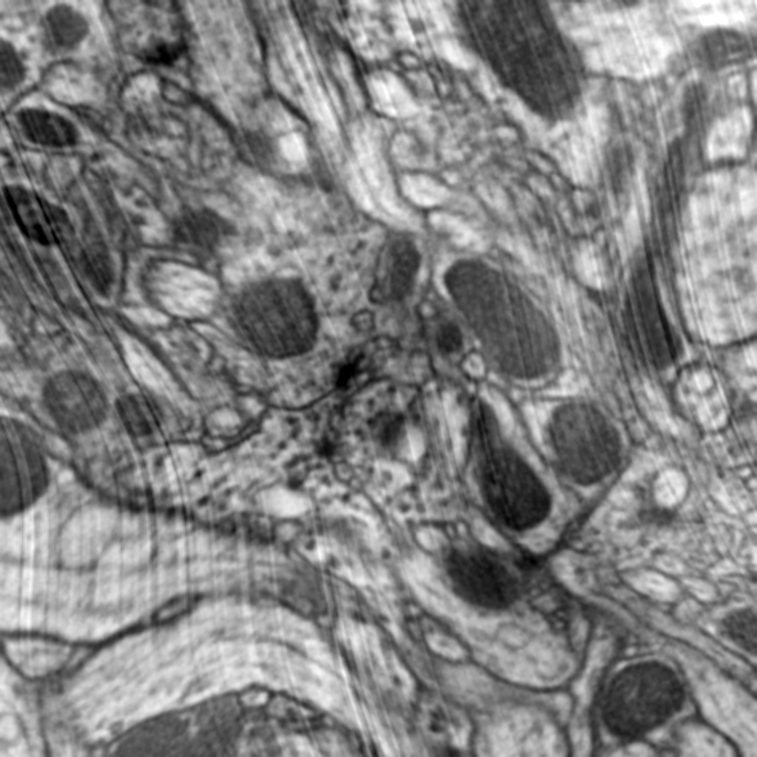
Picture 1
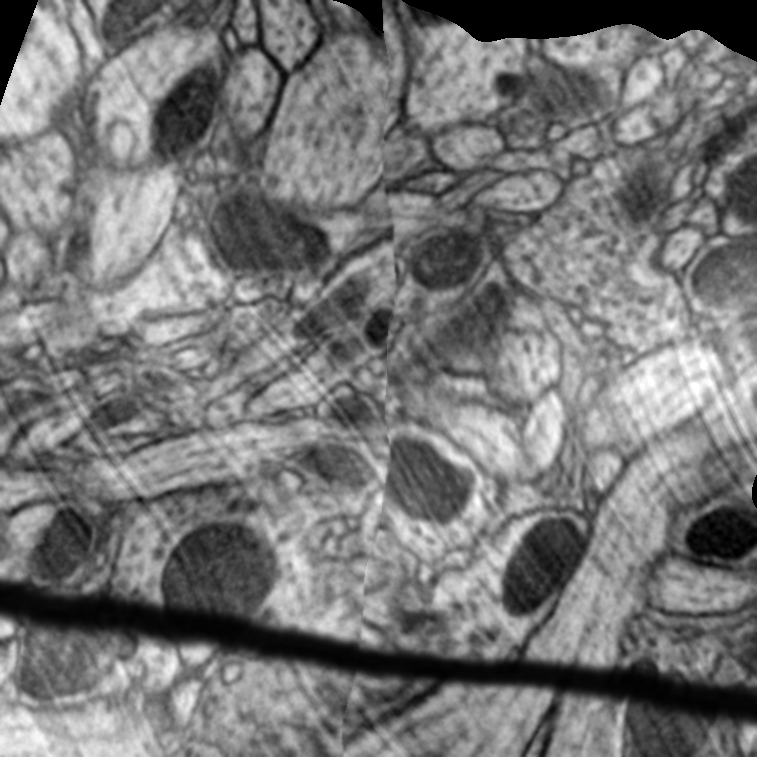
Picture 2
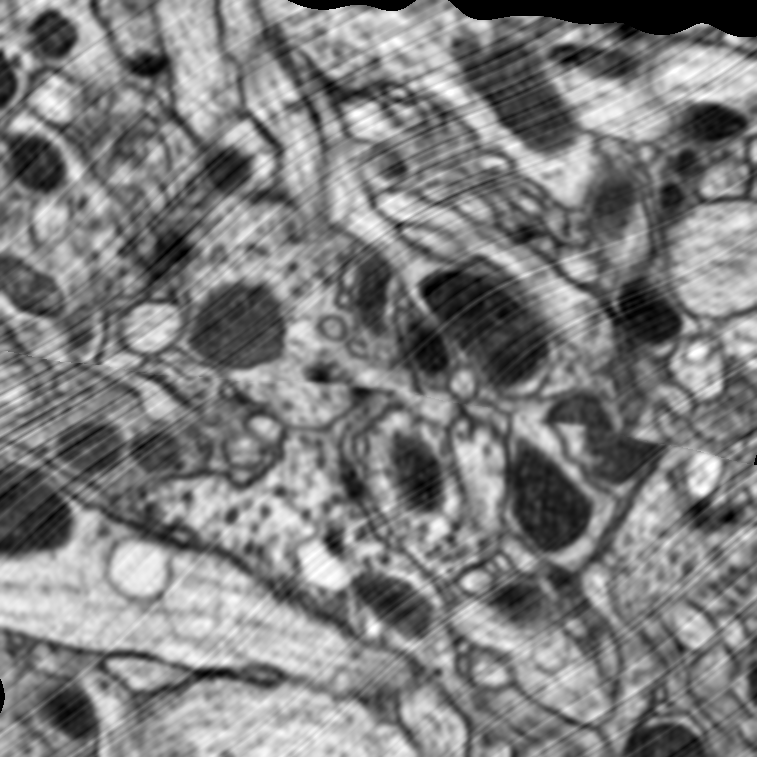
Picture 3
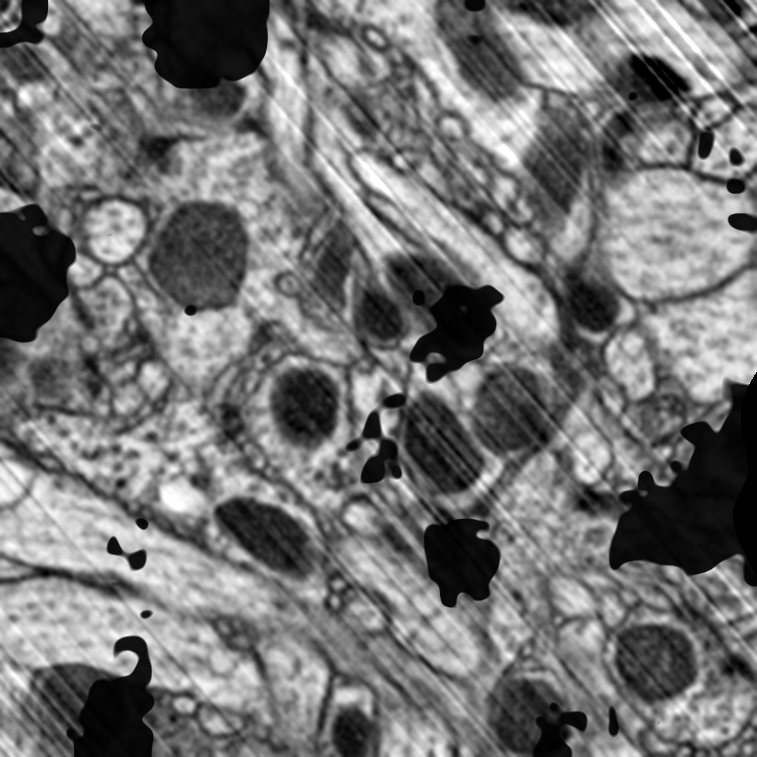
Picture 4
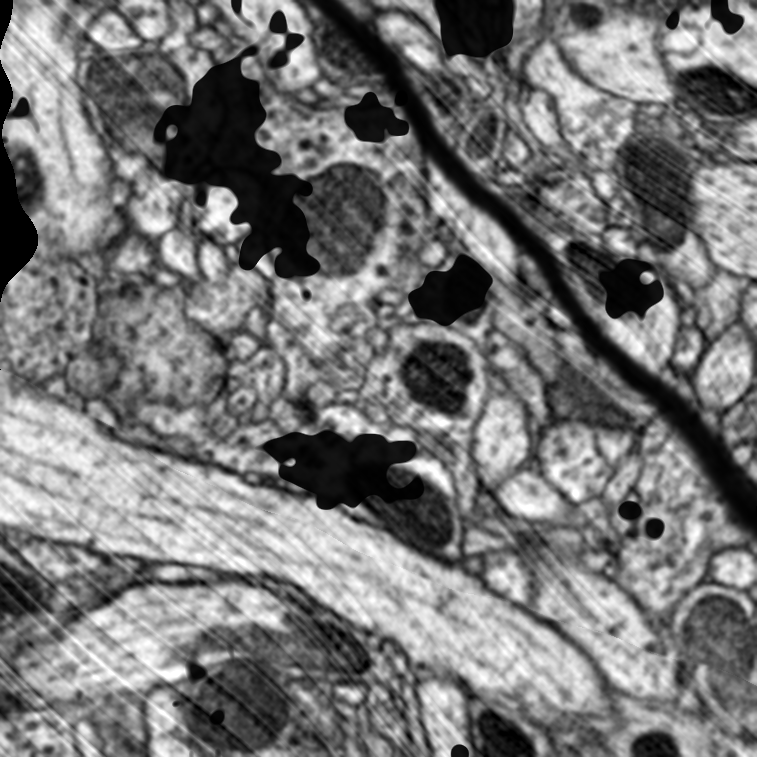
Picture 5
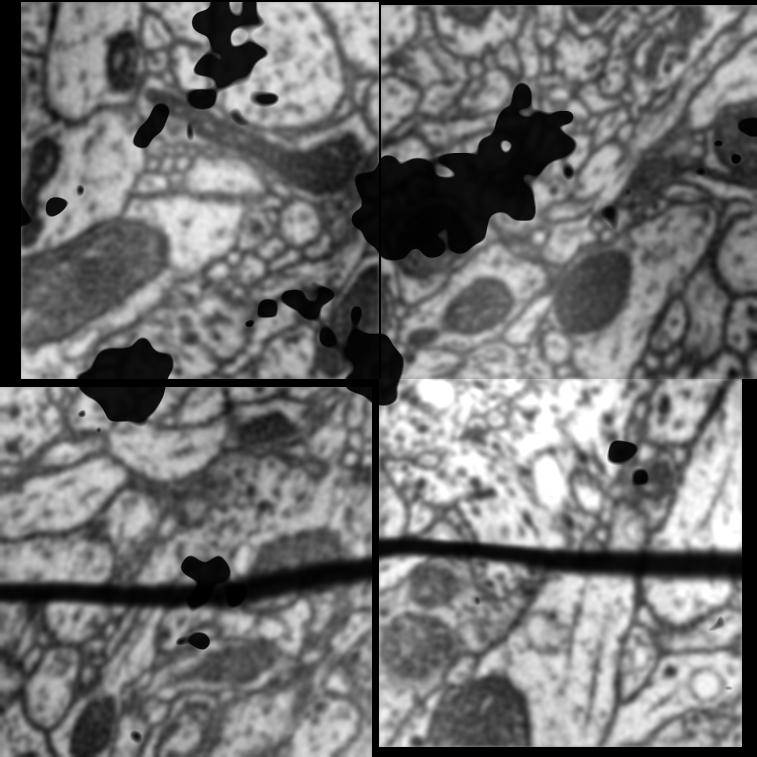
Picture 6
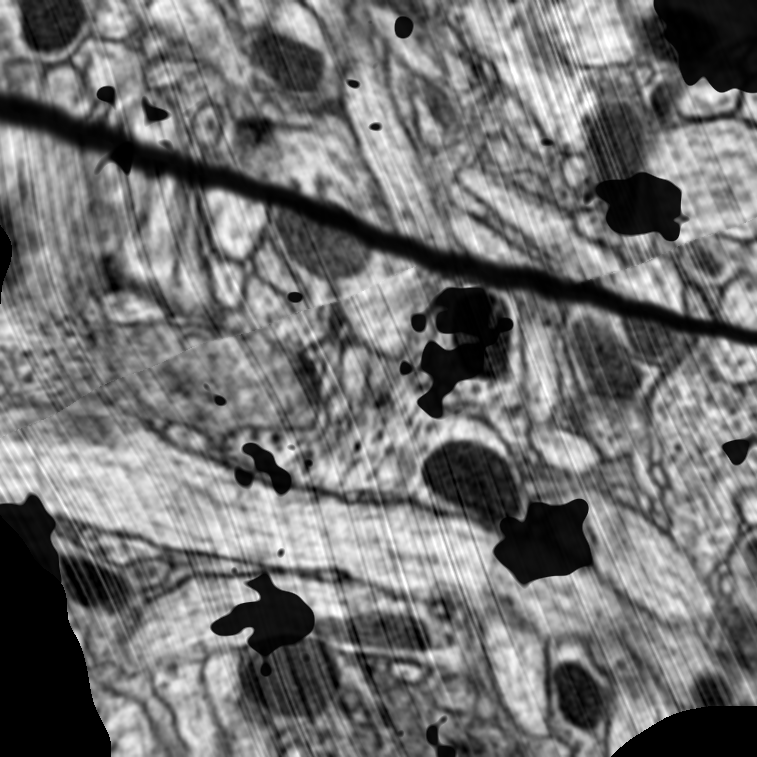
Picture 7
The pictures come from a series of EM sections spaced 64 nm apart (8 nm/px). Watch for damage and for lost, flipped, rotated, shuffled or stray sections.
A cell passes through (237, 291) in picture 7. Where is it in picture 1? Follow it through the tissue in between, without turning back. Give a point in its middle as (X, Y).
(141, 312)

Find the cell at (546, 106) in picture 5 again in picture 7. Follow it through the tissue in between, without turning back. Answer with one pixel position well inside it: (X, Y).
(532, 135)

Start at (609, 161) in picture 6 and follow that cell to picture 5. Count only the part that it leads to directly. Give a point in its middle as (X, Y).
(737, 567)

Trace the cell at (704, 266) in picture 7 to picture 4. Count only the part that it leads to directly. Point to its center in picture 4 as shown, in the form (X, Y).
(594, 304)

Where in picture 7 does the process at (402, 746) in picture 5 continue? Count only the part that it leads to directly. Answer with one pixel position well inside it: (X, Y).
(450, 692)

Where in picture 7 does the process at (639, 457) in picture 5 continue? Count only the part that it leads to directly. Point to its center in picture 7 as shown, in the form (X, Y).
(642, 462)

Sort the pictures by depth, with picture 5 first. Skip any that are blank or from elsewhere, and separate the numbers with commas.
5, 2, 7, 4, 3, 1, 6

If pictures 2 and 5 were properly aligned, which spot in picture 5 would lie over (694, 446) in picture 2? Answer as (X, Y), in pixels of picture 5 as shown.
(584, 698)

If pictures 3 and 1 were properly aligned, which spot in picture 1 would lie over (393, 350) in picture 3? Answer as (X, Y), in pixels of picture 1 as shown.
(415, 339)

